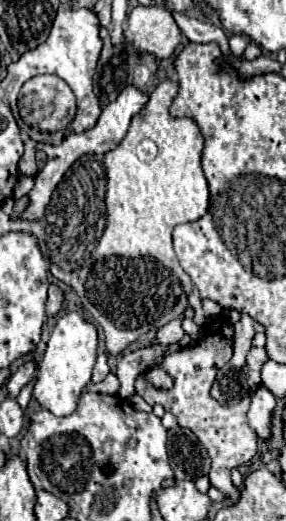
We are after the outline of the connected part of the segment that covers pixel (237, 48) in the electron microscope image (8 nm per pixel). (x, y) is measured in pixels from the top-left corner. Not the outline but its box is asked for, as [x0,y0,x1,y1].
[229,34,249,56]

